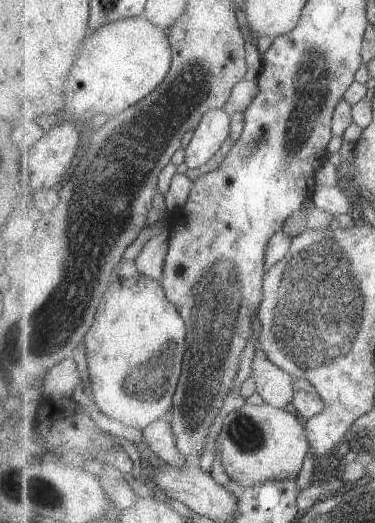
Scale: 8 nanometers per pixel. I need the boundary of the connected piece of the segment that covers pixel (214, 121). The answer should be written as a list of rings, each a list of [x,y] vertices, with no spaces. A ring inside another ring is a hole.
[[[223,108],[208,111],[203,116],[186,148],[184,161],[188,168],[202,168],[222,148],[231,136],[231,122],[231,116]]]

